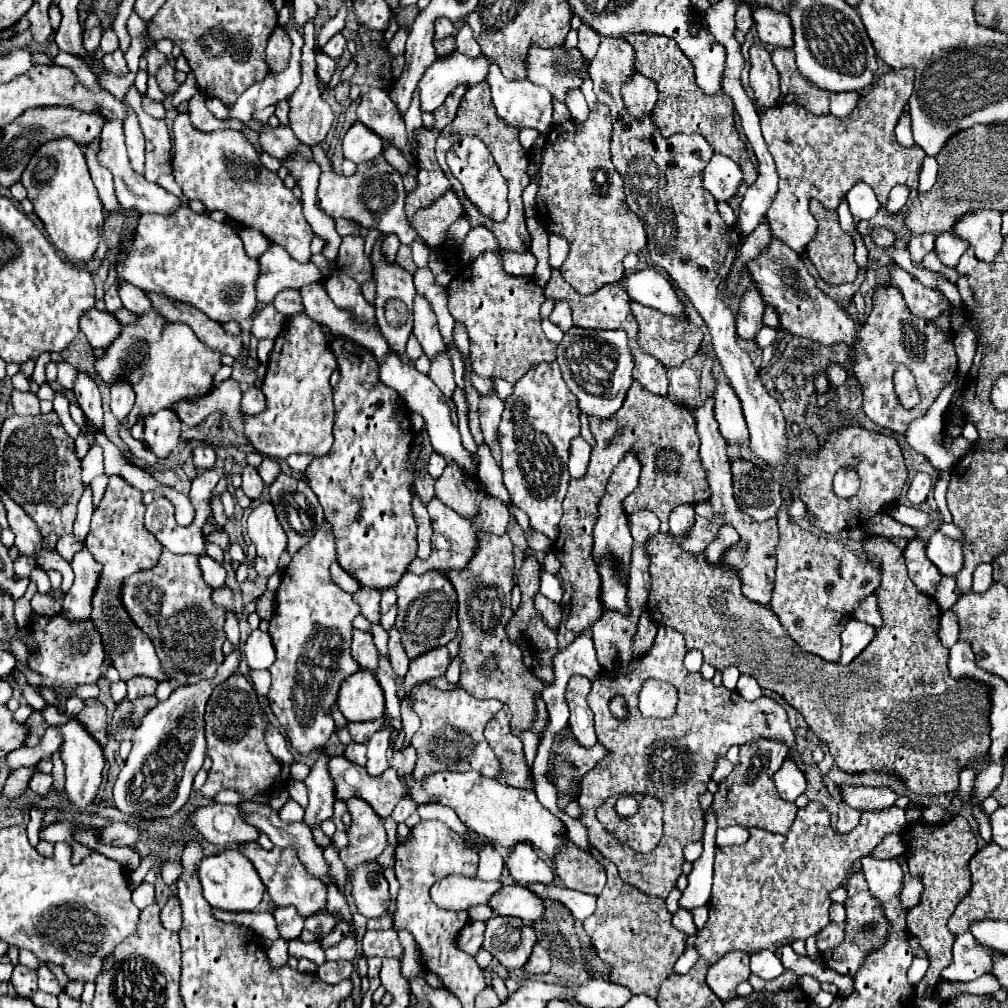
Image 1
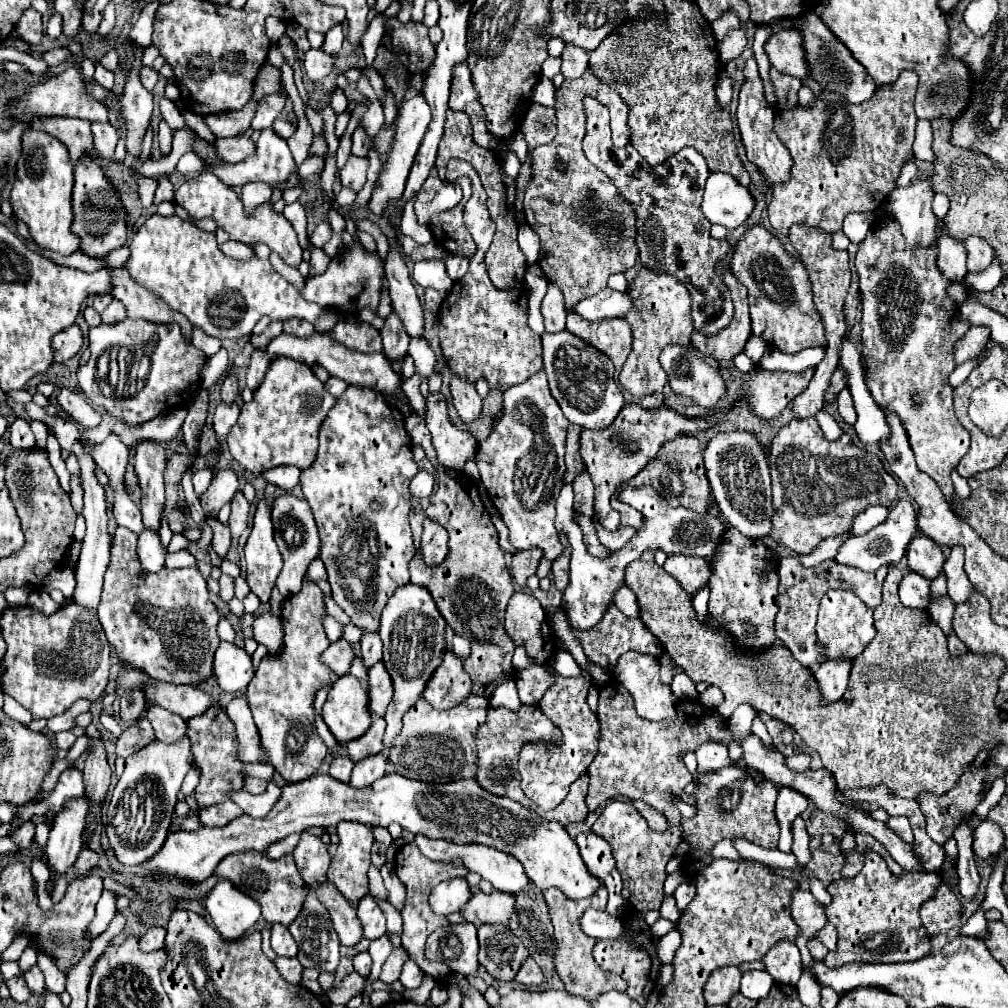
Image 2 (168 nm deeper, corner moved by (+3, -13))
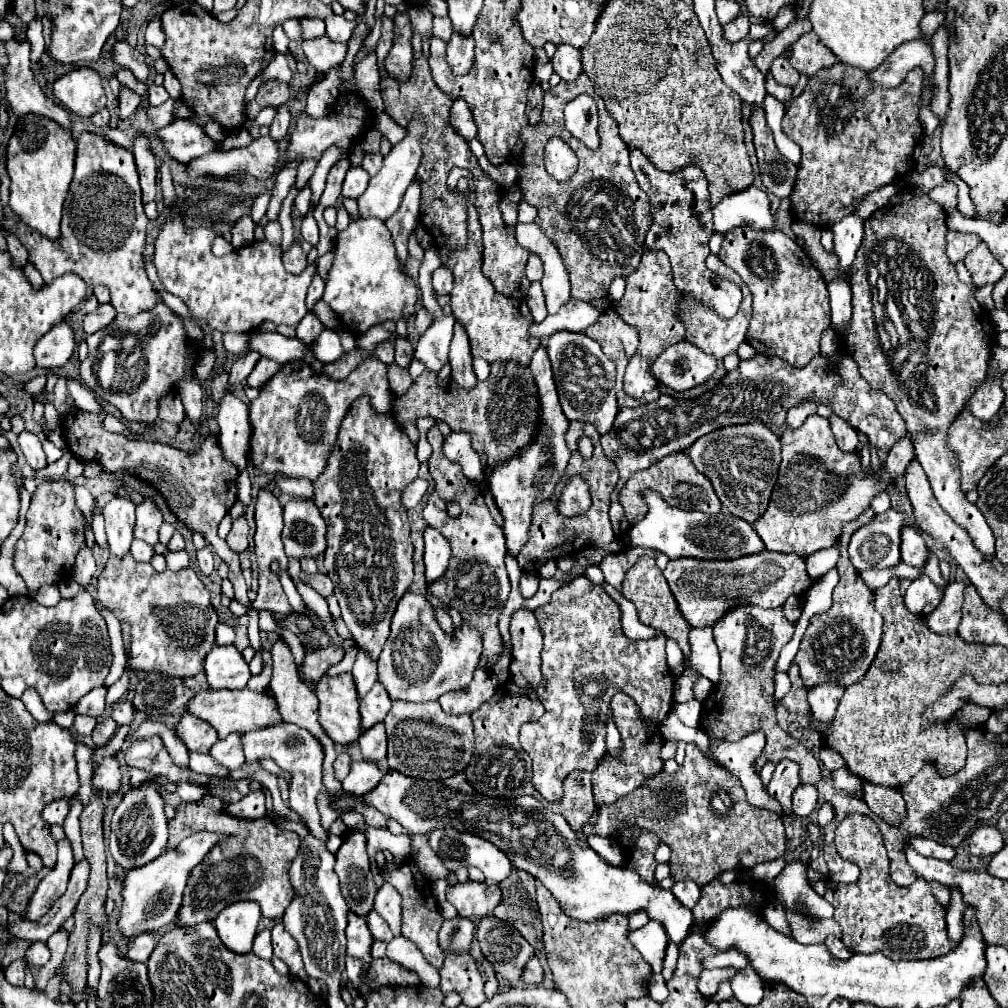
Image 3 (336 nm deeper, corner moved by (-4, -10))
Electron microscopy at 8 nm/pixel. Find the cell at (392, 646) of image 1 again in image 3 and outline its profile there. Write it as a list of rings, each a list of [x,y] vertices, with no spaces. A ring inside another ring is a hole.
[[[376,683],[372,687],[372,691],[360,701],[360,721],[362,721],[362,729],[370,729],[372,725],[384,721],[386,713],[390,711],[392,701],[388,697],[388,693],[384,691],[384,687],[380,683]]]

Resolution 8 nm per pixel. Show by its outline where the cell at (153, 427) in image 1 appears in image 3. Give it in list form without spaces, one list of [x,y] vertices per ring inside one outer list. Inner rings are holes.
[[[146,499],[136,507],[136,529],[134,529],[134,539],[142,539],[150,545],[158,543],[158,529],[162,525],[162,515],[158,507]]]

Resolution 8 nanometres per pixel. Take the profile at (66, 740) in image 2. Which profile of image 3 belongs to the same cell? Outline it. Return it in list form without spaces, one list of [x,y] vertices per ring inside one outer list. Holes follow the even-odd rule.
[[[76,715],[76,721],[74,721],[74,731],[78,735],[90,735],[92,729],[96,725],[96,719],[94,717],[86,717],[86,715]]]

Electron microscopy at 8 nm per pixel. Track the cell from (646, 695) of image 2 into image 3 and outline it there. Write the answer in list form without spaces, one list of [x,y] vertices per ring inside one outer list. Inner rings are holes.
[[[696,745],[686,747],[684,763],[678,767],[674,775],[668,775],[662,769],[660,773],[656,773],[656,777],[650,777],[648,783],[644,781],[640,789],[620,797],[615,803],[602,805],[596,823],[592,826],[586,824],[582,829],[582,834],[612,837],[616,835],[620,827],[638,827],[638,829],[648,829],[650,833],[654,833],[660,839],[660,843],[668,845],[672,851],[670,861],[668,861],[670,877],[674,881],[694,881],[700,887],[710,883],[720,871],[752,869],[758,863],[782,857],[784,843],[786,843],[782,819],[774,813],[768,813],[766,809],[748,805],[740,781],[736,781],[736,777],[732,777],[726,769],[720,769],[710,759],[706,759]]]

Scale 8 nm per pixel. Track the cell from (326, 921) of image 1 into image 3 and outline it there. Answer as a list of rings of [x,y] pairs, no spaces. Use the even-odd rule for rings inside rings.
[[[306,837],[300,845],[300,853],[290,865],[290,881],[294,889],[294,899],[284,911],[282,923],[286,931],[298,941],[300,955],[308,977],[326,981],[328,989],[340,991],[340,975],[344,969],[346,957],[346,917],[348,905],[340,893],[338,877],[334,873],[336,857],[326,849],[326,845],[314,837]]]

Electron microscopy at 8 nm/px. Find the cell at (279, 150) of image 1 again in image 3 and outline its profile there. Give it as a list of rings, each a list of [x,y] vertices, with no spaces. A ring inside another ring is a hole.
[[[172,121],[172,125],[158,129],[156,135],[164,143],[164,151],[170,155],[170,159],[178,163],[188,163],[190,159],[212,153],[218,145],[190,121]]]

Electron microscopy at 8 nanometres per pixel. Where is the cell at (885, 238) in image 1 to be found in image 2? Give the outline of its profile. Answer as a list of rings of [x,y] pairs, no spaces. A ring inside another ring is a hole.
[[[885,216],[873,224],[873,228],[869,230],[869,236],[859,244],[859,250],[855,256],[855,268],[859,274],[861,306],[863,306],[863,320],[861,320],[863,352],[861,354],[867,362],[865,376],[867,376],[867,386],[871,390],[871,396],[883,410],[889,408],[889,412],[901,418],[901,424],[909,434],[909,442],[915,452],[917,466],[939,484],[945,500],[949,502],[953,494],[951,470],[956,468],[959,460],[967,454],[969,442],[971,442],[969,432],[961,426],[961,422],[955,415],[953,388],[948,381],[949,375],[955,368],[953,346],[967,332],[969,324],[961,318],[959,308],[953,304],[953,300],[947,298],[945,288],[949,280],[939,272],[935,258],[937,258],[935,246],[929,250],[907,246],[897,220],[891,216]],[[916,391],[921,394],[922,401],[914,405],[911,402],[911,396]]]

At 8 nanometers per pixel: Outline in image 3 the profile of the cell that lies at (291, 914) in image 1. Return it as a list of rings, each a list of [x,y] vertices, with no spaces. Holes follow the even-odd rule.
[[[282,923],[272,927],[272,947],[274,947],[274,955],[288,965],[292,977],[300,977],[300,981],[308,981],[308,975],[304,971],[298,945],[290,937],[290,933],[284,929]]]

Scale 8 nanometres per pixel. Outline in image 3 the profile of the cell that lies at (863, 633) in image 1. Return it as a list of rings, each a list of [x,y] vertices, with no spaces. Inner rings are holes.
[[[826,683],[826,685],[818,685],[810,689],[808,703],[810,703],[814,721],[820,725],[830,725],[832,717],[836,715],[836,707],[842,695],[844,695],[844,687],[834,685],[834,683]]]

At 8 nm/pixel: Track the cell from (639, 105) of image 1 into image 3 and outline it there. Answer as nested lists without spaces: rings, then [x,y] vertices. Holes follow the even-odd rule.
[[[584,73],[574,81],[560,81],[556,87],[550,87],[544,93],[540,123],[520,129],[510,163],[518,171],[518,187],[524,201],[538,209],[538,217],[534,219],[536,225],[556,243],[564,259],[572,281],[572,299],[592,301],[596,297],[606,297],[602,293],[608,291],[614,277],[628,277],[636,271],[644,253],[646,233],[652,225],[652,213],[648,195],[638,187],[630,169],[630,151],[620,141],[616,121],[612,121],[608,113],[600,117],[600,145],[594,151],[564,129],[564,103],[580,93],[592,95],[592,83]],[[550,137],[566,141],[578,157],[578,171],[566,181],[556,181],[544,169],[544,145]]]

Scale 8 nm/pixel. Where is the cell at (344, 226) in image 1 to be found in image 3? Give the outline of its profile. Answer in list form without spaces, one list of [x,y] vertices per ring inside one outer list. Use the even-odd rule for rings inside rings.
[[[308,213],[308,215],[304,217],[304,221],[302,221],[302,237],[304,237],[304,241],[308,241],[310,245],[316,245],[316,243],[318,243],[318,225],[316,225],[312,213]]]

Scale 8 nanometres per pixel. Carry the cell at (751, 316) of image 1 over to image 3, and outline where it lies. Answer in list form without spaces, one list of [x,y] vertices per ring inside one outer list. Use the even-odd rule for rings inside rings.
[[[710,255],[706,259],[708,263],[708,269],[714,271],[716,275],[724,277],[724,279],[730,279],[734,281],[740,289],[742,289],[742,303],[740,303],[740,309],[738,313],[732,317],[732,319],[724,319],[724,317],[718,317],[716,313],[708,313],[708,311],[694,311],[694,305],[686,305],[688,307],[688,315],[684,315],[684,323],[686,323],[686,341],[694,343],[696,347],[700,347],[704,353],[716,357],[718,361],[722,361],[726,355],[730,353],[736,353],[738,345],[744,343],[746,339],[746,329],[748,329],[748,321],[750,321],[750,313],[752,313],[752,293],[750,289],[744,285],[744,281],[738,277],[736,271],[730,271],[728,267],[724,267],[722,261],[718,261],[716,255]]]

